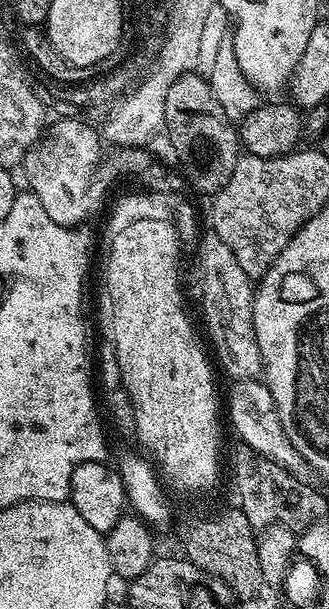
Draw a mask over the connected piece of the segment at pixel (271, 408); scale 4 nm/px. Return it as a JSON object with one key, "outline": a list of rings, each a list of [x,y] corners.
{"outline":[[[238,379],[231,385],[229,392],[229,418],[234,430],[244,441],[248,449],[275,460],[283,468],[294,474],[297,479],[308,481],[313,474],[310,466],[299,452],[295,451],[289,437],[283,432],[282,421],[278,419],[278,410],[275,408],[274,397],[262,381],[258,379]]]}

